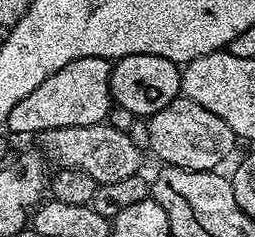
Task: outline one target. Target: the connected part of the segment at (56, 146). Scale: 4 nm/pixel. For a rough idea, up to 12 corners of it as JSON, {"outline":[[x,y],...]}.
{"outline":[[109,123],[39,140],[65,170],[98,186],[140,173],[142,149]]}

